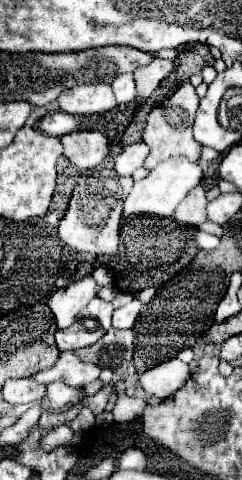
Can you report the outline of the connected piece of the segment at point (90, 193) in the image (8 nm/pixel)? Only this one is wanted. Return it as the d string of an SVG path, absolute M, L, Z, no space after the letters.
M112 168L84 172L74 186L70 206L62 218L62 244L74 252L92 256L114 256L120 242L122 200L130 192L132 178L122 178Z

